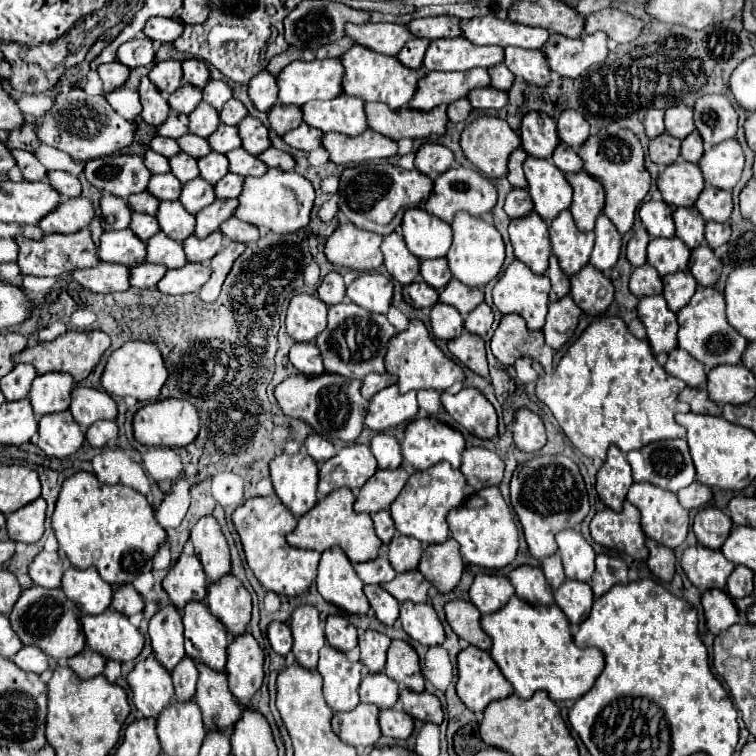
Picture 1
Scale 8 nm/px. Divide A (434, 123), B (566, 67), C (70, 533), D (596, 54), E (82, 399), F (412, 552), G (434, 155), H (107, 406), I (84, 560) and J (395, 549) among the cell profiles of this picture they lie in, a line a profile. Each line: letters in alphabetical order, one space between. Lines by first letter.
A
B D
C I
E H
F J
G

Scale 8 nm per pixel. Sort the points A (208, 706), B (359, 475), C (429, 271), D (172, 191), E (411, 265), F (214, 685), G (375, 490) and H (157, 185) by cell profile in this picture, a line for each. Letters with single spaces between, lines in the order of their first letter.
A F
B
C
D H
E
G

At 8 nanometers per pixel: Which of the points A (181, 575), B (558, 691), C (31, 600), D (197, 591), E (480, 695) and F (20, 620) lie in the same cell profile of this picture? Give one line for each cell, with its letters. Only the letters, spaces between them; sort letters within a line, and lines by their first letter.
A D
B
C F
E

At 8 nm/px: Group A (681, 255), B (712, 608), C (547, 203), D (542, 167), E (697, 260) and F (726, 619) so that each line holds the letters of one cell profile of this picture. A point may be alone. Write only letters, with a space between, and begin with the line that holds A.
A
B F
C D
E

